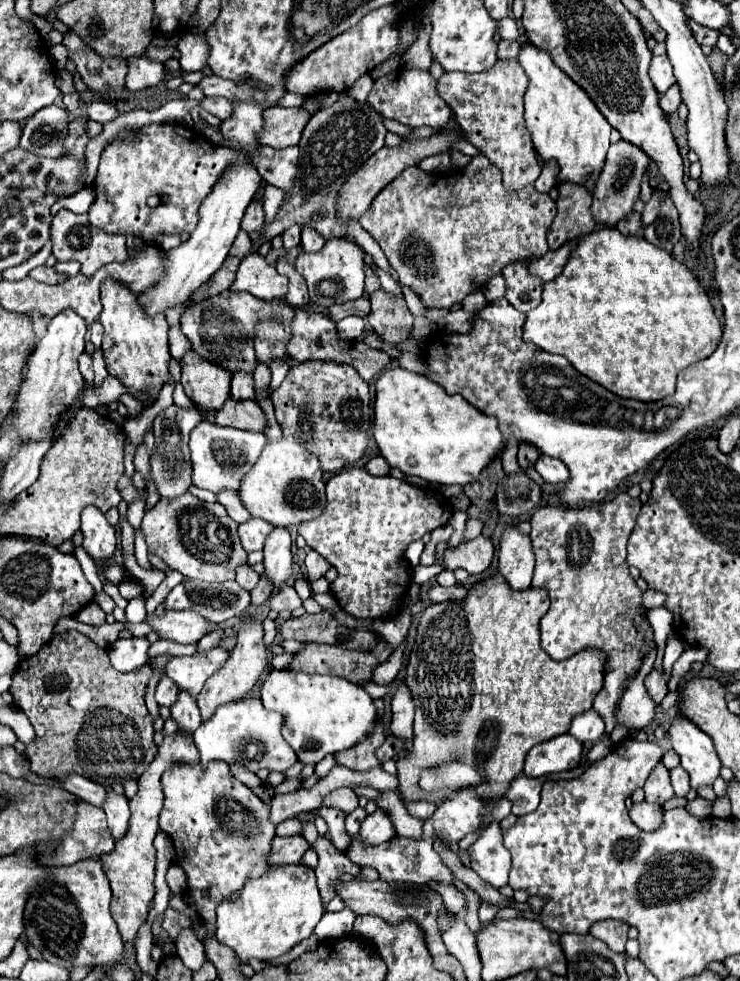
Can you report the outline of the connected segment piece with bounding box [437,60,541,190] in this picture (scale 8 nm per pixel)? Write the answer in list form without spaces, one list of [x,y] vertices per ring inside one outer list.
[[[497,60],[493,70],[485,70],[479,74],[463,74],[463,72],[445,72],[437,82],[441,98],[453,108],[457,124],[465,132],[467,142],[477,146],[499,170],[503,172],[503,184],[509,190],[521,190],[523,186],[537,180],[541,166],[535,158],[535,148],[531,142],[531,134],[525,128],[523,122],[523,94],[527,88],[527,76],[525,70],[517,60]]]

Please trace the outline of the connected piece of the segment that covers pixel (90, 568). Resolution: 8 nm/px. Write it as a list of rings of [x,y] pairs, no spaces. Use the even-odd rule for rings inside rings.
[[[82,546],[76,547],[74,554],[81,564],[85,577],[94,588],[95,595],[92,603],[97,604],[96,598],[103,589],[103,583],[98,573],[98,568],[95,565],[94,560],[87,554]]]

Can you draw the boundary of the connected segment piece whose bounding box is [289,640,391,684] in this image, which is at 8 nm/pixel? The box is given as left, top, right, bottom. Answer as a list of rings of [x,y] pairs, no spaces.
[[[379,640],[379,646],[371,652],[342,649],[340,646],[316,642],[307,642],[305,650],[295,654],[295,660],[289,668],[317,674],[331,674],[347,678],[355,684],[371,680],[371,672],[377,664],[389,658],[389,646],[385,640]]]

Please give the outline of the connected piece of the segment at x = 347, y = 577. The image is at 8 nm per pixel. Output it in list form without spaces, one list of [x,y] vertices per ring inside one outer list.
[[[349,466],[337,472],[327,482],[325,510],[319,518],[303,522],[299,526],[299,534],[305,538],[309,548],[319,552],[331,562],[331,566],[337,568],[339,576],[331,584],[331,590],[339,606],[355,618],[379,620],[389,616],[389,612],[393,612],[399,606],[401,596],[405,596],[409,590],[413,568],[407,560],[403,560],[407,544],[413,540],[421,540],[425,532],[433,532],[435,528],[447,524],[451,514],[453,512],[449,500],[439,490],[435,492],[433,488],[411,486],[409,482],[397,480],[393,476],[371,476],[365,470],[365,466]]]

